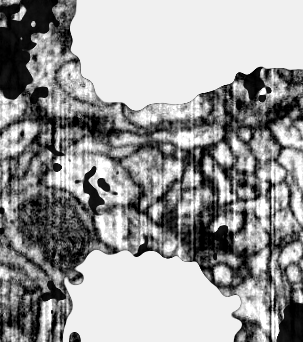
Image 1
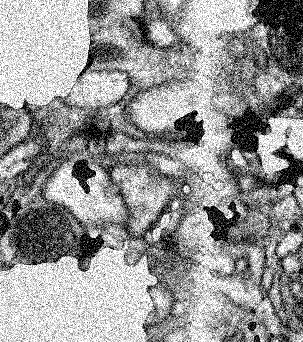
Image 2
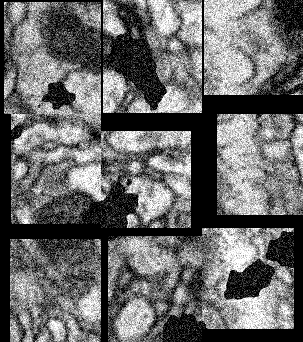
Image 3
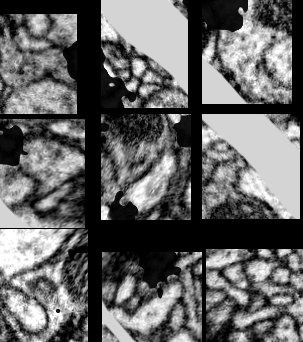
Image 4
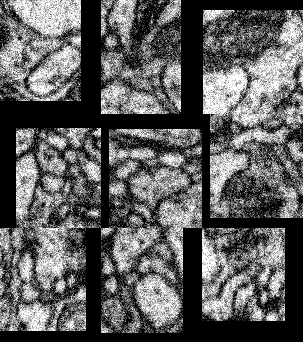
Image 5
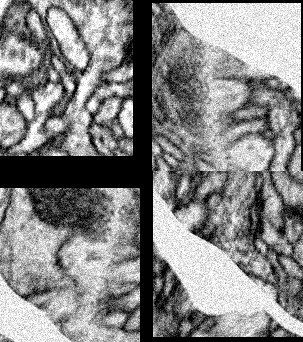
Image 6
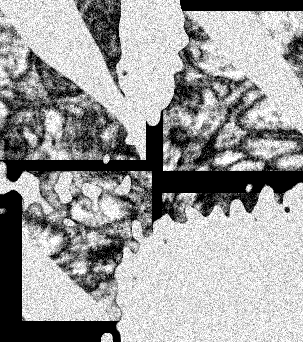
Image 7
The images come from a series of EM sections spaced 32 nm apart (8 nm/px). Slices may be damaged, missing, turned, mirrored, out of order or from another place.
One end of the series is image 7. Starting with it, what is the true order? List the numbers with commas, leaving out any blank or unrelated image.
7, 2, 1, 4, 3, 5, 6

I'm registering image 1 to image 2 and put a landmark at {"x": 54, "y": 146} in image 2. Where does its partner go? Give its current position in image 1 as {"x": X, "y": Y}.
{"x": 53, "y": 131}

